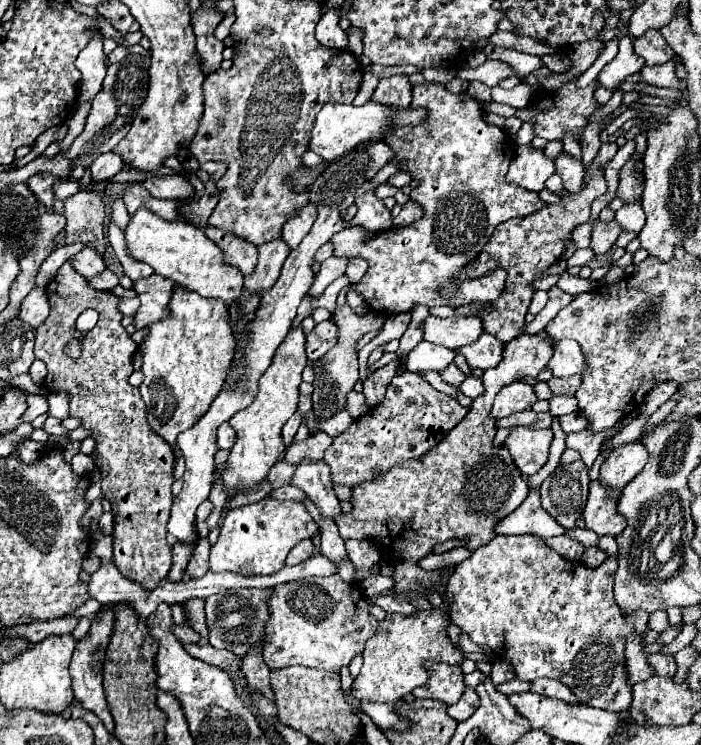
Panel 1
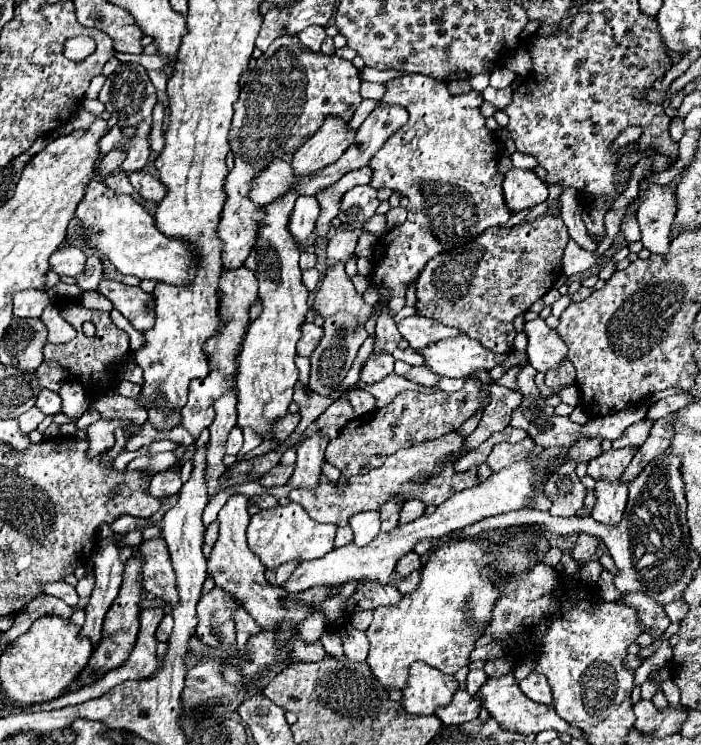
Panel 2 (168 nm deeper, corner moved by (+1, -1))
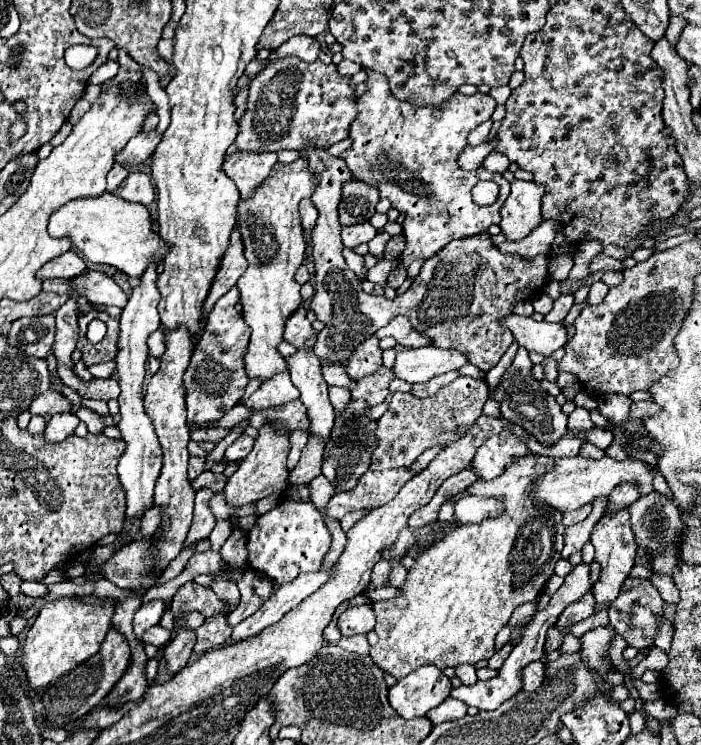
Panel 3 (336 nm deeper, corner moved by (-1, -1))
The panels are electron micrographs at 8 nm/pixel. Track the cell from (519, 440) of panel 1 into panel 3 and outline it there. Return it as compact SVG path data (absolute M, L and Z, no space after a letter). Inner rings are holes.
M504 427L502 433L492 435L482 443L476 457L472 459L472 471L482 479L496 479L510 461L516 461L528 453L528 447L514 437L514 433Z

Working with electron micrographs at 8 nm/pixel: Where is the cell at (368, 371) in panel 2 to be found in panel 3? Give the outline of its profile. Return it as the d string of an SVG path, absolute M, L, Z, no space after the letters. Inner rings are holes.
M372 335L366 341L362 341L360 347L356 347L356 353L352 353L352 357L348 359L346 373L352 379L362 379L366 375L372 375L380 367L382 367L382 349L378 347L378 337Z

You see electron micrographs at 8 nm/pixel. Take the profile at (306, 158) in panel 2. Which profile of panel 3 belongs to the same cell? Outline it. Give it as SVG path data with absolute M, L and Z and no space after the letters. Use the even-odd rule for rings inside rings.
M302 157L296 159L294 163L288 163L288 165L276 163L274 169L272 169L272 173L268 175L268 179L262 185L258 185L258 189L254 189L252 197L238 201L238 229L240 229L240 235L242 235L244 257L248 259L248 269L238 279L236 287L240 289L242 319L252 329L248 353L246 353L244 359L246 359L246 373L248 373L248 377L260 377L262 381L270 379L272 375L276 375L280 371L286 371L286 361L278 353L276 347L282 341L286 319L302 305L300 285L294 281L294 273L302 265L304 251L306 251L306 243L304 243L304 235L302 235L302 225L300 225L300 213L298 213L298 203L304 197L310 197L312 189L316 187L316 177L312 177L312 173L308 171L306 163L308 161L302 159Z

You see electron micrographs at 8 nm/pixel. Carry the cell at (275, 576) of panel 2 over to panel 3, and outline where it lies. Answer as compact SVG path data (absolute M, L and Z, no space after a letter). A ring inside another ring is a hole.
M248 569L244 573L244 577L238 581L238 589L240 589L240 603L234 611L228 613L226 621L230 627L238 625L240 621L244 621L246 617L250 617L252 613L256 613L256 609L270 597L272 593L272 579L256 573L254 569Z

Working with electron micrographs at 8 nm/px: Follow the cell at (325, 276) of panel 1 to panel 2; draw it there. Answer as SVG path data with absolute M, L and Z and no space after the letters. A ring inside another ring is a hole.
M338 229L336 231L336 235L328 241L328 249L326 249L326 263L328 263L328 267L336 265L336 263L346 263L352 257L360 233L362 233L362 229L356 229L356 231L352 231L352 229L342 231L342 229Z

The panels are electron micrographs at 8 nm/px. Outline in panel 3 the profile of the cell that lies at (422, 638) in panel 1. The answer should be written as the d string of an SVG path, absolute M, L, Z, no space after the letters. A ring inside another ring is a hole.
M528 453L520 461L512 461L504 473L492 481L476 481L466 489L474 497L500 497L504 501L504 513L500 517L486 517L480 525L454 525L436 535L432 545L424 547L408 569L408 577L400 587L398 597L390 601L372 603L376 615L376 635L378 643L370 647L372 661L382 669L402 679L412 669L420 665L436 665L443 670L462 663L476 663L480 659L490 659L494 649L494 639L498 631L508 623L512 611L532 599L542 591L546 579L552 577L554 565L560 561L560 551L564 547L564 525L562 515L556 509L544 509L544 505L532 505L528 501L526 489L536 477L542 477L552 469L554 459Z

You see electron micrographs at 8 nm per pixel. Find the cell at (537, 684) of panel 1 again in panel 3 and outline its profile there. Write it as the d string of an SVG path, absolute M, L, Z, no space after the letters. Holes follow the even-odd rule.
M534 661L528 667L524 667L524 673L522 673L524 691L536 691L536 687L542 685L542 679L544 679L544 663L542 661Z

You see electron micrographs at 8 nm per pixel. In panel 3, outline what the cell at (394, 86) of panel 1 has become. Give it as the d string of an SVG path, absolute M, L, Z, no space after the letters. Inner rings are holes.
M236 151L234 155L224 159L224 173L236 183L240 197L248 199L252 195L252 189L264 181L272 165L276 163L276 153L248 153L248 151Z

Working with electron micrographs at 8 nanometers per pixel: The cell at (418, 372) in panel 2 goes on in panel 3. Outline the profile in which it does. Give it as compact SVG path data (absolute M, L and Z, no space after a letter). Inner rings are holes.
M388 367L378 369L372 373L372 377L362 377L356 381L356 387L352 389L354 399L364 399L368 405L378 405L388 397L388 383L394 379L392 371Z

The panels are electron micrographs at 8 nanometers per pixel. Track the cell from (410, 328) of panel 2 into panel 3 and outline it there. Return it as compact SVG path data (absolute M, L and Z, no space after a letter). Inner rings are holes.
M396 315L386 327L376 331L378 339L382 339L386 335L392 335L398 341L398 345L404 345L404 347L424 347L430 343L430 339L426 339L424 335L420 335L412 329L408 317L404 317L404 315Z

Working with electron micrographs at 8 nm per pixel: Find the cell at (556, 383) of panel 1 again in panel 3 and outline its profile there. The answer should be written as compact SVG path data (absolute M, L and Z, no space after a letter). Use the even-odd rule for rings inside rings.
M558 349L556 353L552 353L552 357L544 361L544 375L548 381L554 381L558 377L558 361L562 359L562 355L564 355L564 349Z

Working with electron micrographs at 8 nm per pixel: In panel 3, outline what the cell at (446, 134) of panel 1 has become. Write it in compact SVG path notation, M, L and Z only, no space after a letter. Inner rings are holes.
M366 69L366 73L368 73L366 93L358 97L358 115L350 125L352 145L340 155L340 159L346 163L346 167L352 171L356 179L364 179L370 185L374 185L380 191L380 197L390 199L392 207L404 215L402 235L406 237L406 249L402 253L402 263L410 265L414 259L430 259L450 241L484 233L490 225L500 223L500 207L504 205L510 193L510 183L500 173L486 171L484 167L476 171L462 171L456 163L458 153L468 145L466 143L468 133L492 117L496 101L490 95L482 93L474 93L470 97L456 93L442 105L416 107L392 97L388 81L386 77L382 77L382 73L370 69ZM478 181L494 181L500 187L498 199L488 207L480 207L472 201L470 191Z

